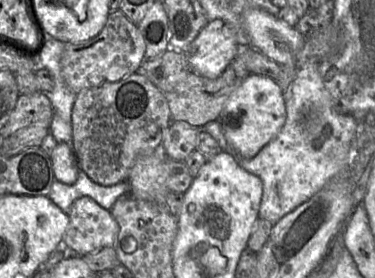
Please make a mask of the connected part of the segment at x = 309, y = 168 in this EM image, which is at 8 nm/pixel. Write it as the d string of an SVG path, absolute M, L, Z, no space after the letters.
M307 58L297 69L296 77L285 91L286 120L279 133L252 158L241 156L227 142L219 120L211 120L198 128L209 133L220 148L234 157L246 171L258 176L263 183L263 193L259 208L259 217L276 224L283 216L310 199L332 178L347 176L359 152L354 148L357 137L357 120L353 115L336 109L332 96L325 88L319 72L321 58Z

